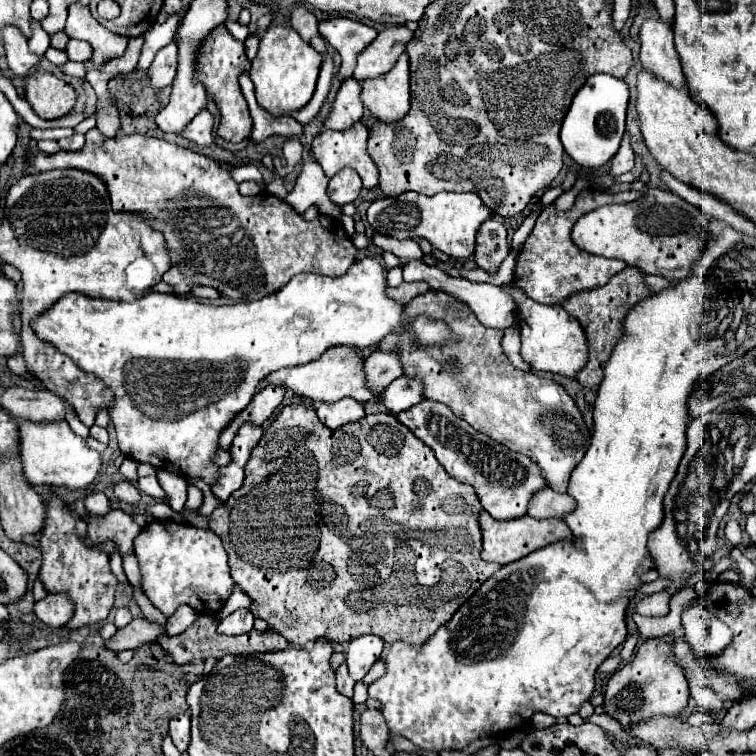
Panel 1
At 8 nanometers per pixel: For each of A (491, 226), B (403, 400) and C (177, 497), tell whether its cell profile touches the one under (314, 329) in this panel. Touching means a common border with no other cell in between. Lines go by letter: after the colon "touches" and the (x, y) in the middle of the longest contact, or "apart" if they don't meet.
A: apart
B: apart
C: touches (174, 472)

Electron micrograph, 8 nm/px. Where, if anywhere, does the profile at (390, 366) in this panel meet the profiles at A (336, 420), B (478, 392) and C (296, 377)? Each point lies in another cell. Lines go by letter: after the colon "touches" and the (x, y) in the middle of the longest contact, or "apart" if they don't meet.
A: apart
B: touches (397, 356)
C: touches (367, 380)

